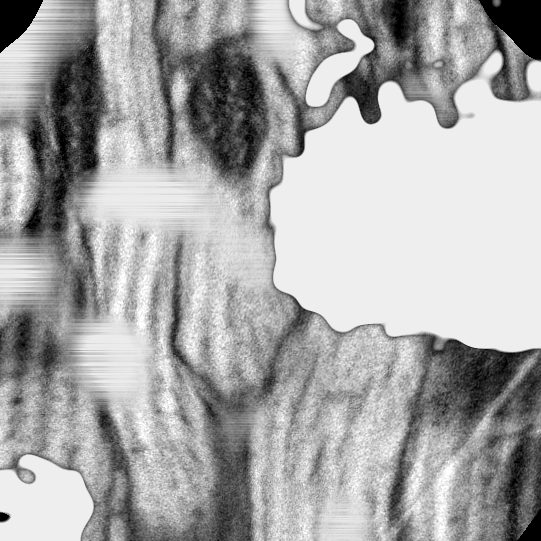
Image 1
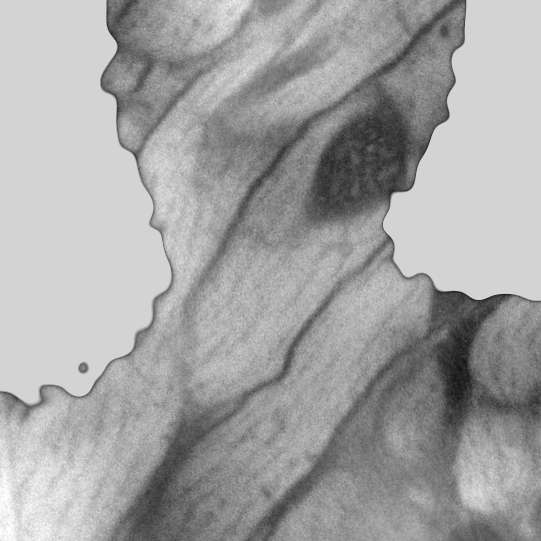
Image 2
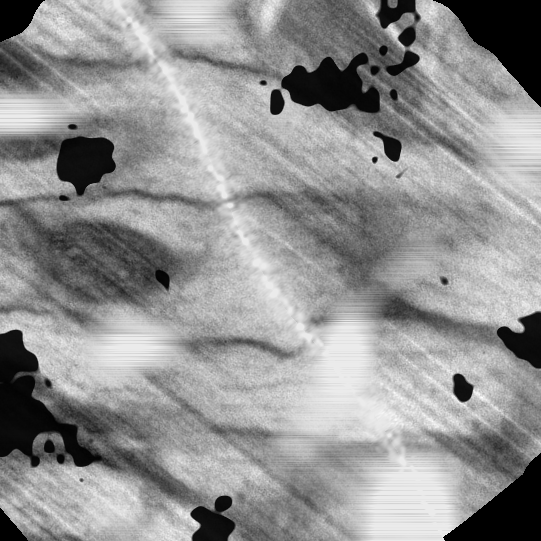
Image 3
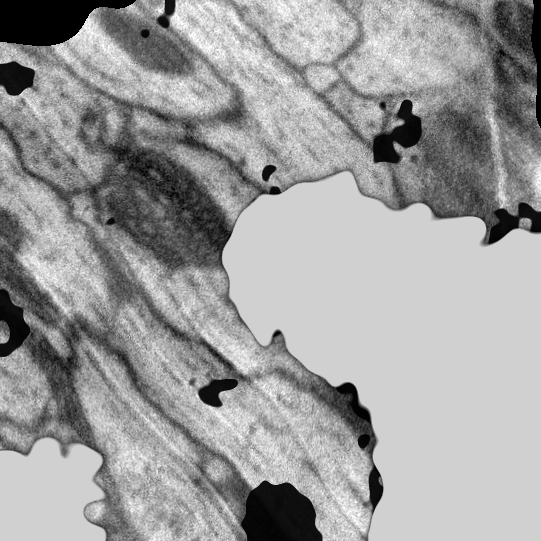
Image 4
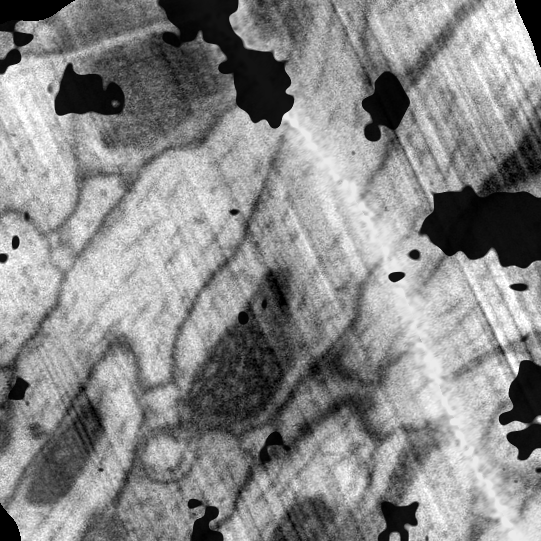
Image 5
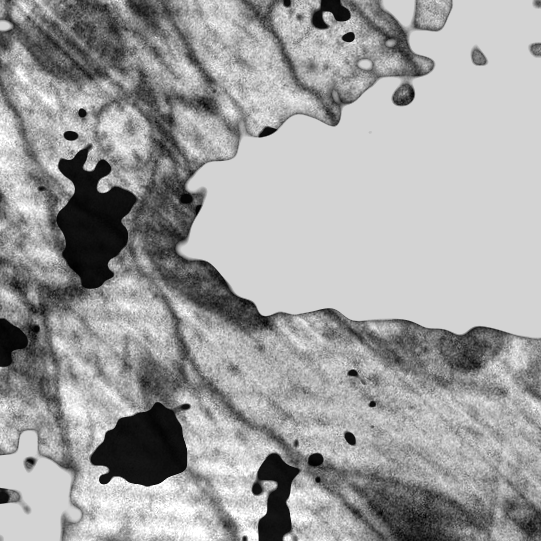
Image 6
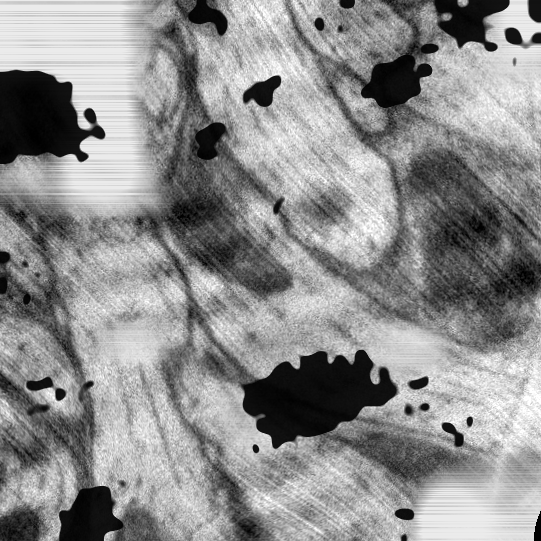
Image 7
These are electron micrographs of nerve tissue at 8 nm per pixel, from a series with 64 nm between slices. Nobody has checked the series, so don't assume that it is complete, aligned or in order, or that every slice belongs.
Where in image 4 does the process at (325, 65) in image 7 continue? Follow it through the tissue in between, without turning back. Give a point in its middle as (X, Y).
(367, 116)

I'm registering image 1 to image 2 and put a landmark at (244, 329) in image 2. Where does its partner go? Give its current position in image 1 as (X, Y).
(235, 314)

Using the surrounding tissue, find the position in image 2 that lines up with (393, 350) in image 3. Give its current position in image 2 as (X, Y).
(212, 465)

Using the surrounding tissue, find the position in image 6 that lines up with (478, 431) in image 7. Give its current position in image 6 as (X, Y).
(467, 488)

